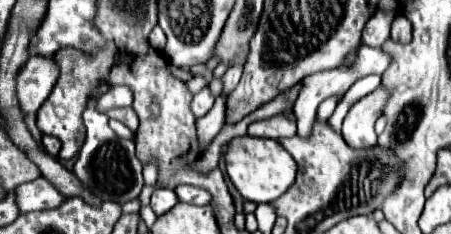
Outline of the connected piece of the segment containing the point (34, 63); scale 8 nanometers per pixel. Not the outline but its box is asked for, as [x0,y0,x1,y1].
[16,56,58,114]

